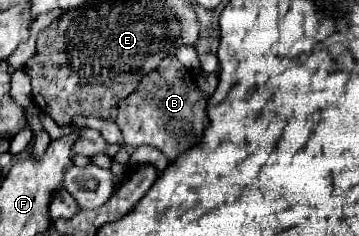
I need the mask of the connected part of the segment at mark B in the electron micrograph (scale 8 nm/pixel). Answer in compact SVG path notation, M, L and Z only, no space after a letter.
M167 55L163 65L147 73L141 83L145 83L141 85L143 91L135 91L119 103L115 123L123 133L125 145L151 145L161 149L167 159L173 161L177 155L199 143L207 125L207 99L197 89L189 69L185 69L175 55Z

